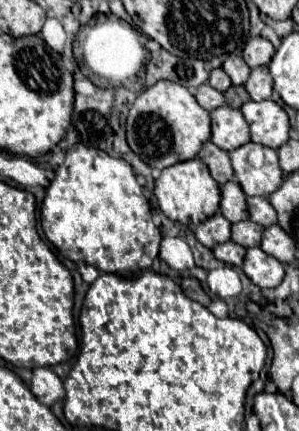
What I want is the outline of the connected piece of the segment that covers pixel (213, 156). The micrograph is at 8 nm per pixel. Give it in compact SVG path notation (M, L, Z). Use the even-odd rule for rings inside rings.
M206 141L204 143L204 147L202 147L202 151L200 151L198 157L208 165L212 177L220 185L224 185L226 181L234 179L232 165L230 165L230 153L224 151L224 149L220 149L220 147L216 147L212 141Z

